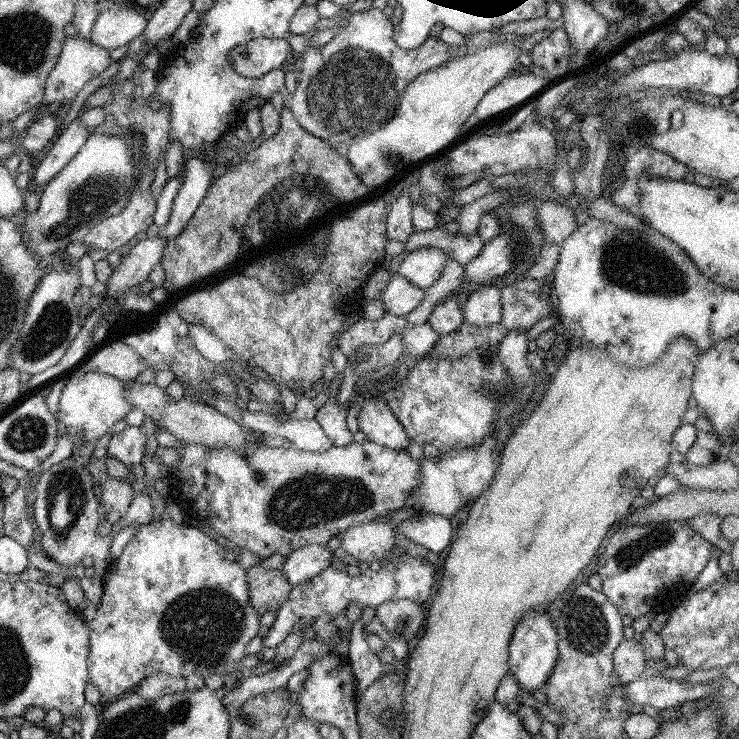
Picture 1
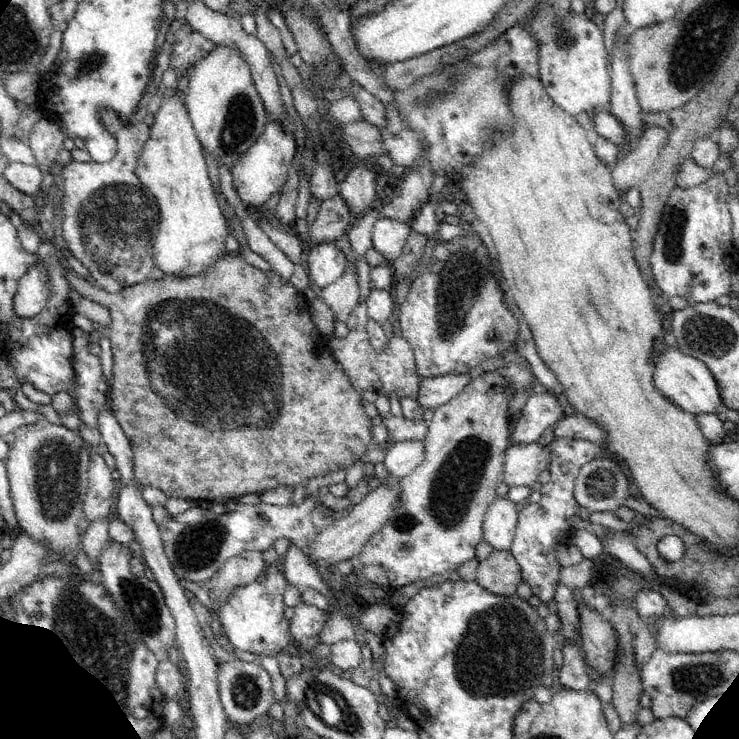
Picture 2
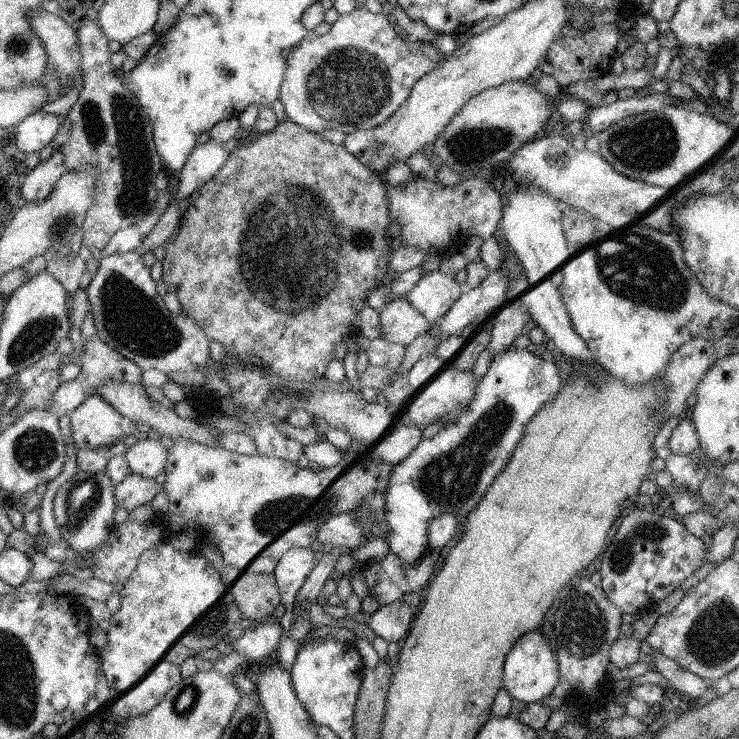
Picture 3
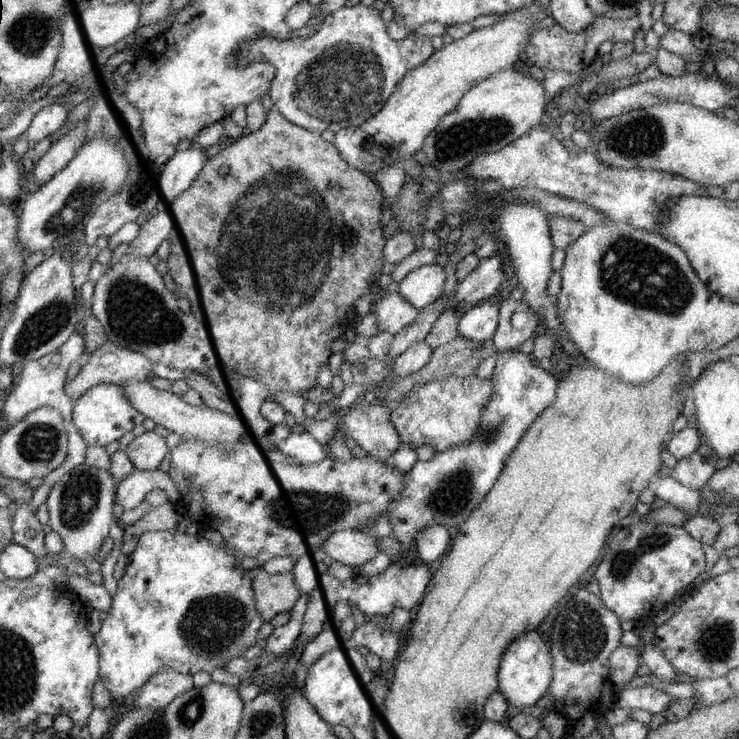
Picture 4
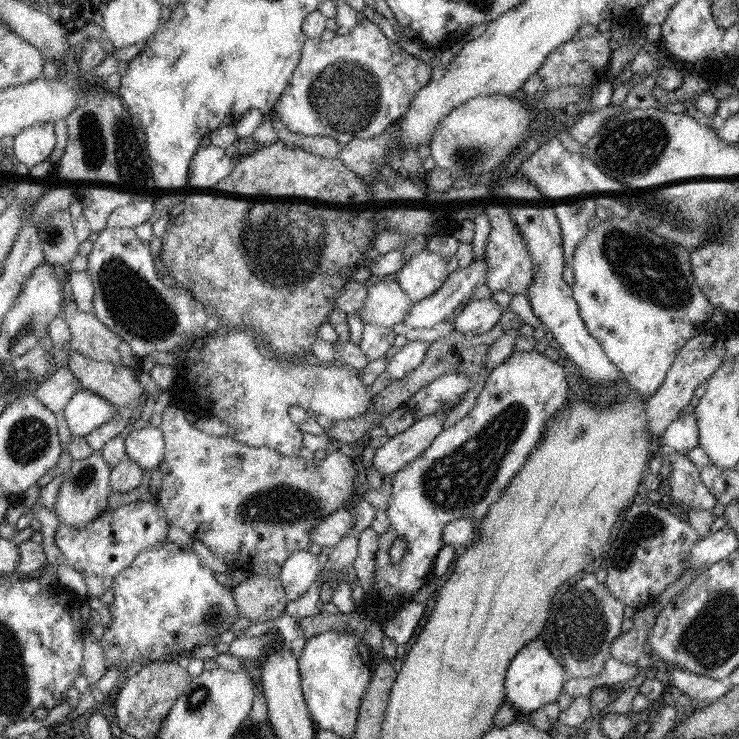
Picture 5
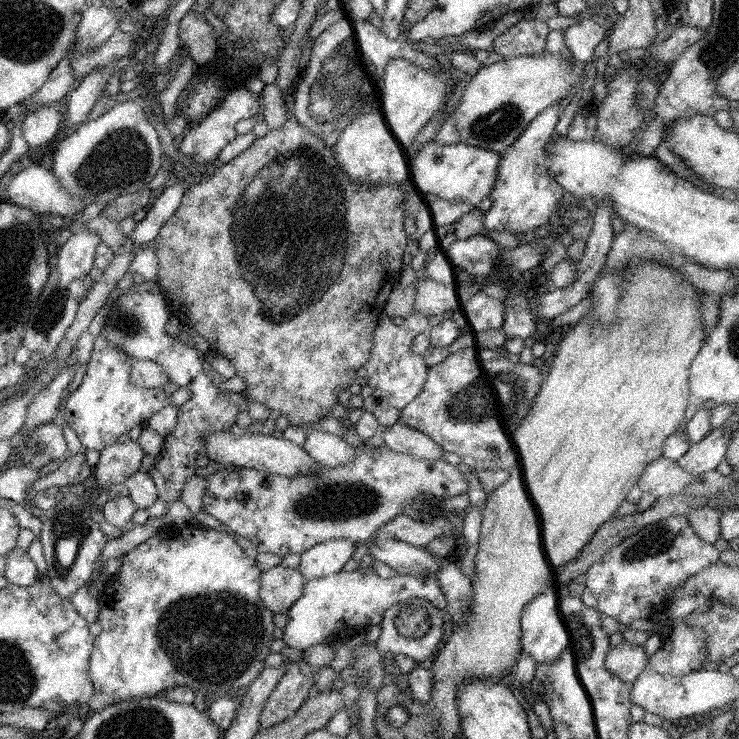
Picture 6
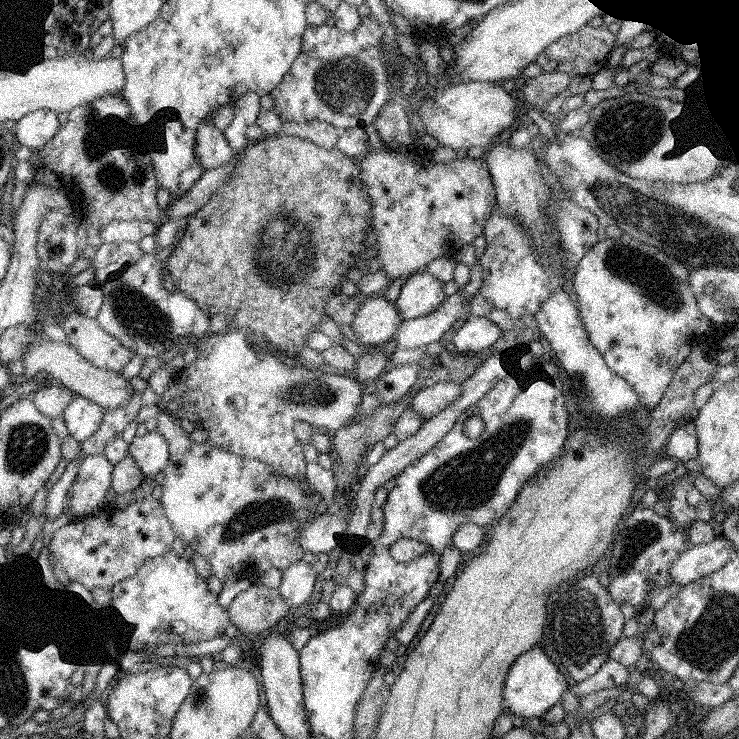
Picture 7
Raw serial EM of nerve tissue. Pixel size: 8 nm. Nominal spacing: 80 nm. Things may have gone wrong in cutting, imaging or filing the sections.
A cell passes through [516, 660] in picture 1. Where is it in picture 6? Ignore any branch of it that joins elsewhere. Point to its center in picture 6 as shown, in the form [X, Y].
[547, 622]

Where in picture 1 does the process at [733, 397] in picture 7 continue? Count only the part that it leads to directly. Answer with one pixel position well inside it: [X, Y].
[727, 378]

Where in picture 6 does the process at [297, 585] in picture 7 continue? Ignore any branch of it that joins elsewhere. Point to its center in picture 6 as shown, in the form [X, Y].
[326, 559]

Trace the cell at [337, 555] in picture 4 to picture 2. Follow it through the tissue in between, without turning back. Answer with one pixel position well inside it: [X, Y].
[524, 462]

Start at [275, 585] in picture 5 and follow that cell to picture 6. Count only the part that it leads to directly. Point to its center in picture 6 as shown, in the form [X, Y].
[283, 586]

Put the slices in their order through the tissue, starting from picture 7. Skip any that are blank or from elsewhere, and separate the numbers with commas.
7, 5, 3, 4, 1, 2, 6

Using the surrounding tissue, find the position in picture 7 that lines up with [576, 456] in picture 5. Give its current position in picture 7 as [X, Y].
[576, 465]

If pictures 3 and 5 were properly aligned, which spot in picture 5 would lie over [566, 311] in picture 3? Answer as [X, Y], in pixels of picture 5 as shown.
[573, 308]

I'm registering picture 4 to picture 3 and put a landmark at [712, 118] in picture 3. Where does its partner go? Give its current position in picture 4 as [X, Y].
[699, 107]

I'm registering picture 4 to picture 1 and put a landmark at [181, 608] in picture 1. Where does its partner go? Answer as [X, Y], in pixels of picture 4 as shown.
[190, 611]

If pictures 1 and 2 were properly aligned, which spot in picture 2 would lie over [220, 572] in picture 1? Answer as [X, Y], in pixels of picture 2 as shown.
[461, 607]

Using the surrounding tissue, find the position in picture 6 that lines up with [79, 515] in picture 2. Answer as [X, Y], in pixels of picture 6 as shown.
[90, 209]

